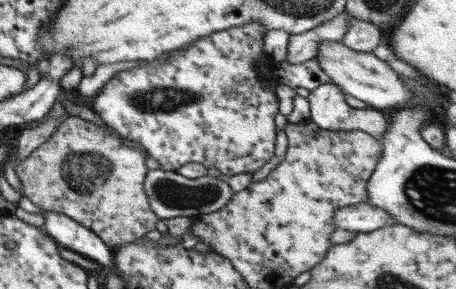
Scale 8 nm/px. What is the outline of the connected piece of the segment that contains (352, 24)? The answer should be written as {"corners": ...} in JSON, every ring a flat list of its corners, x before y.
{"corners":[[351,16,341,42,355,51,373,52,381,43,381,35,382,30,375,24]]}

